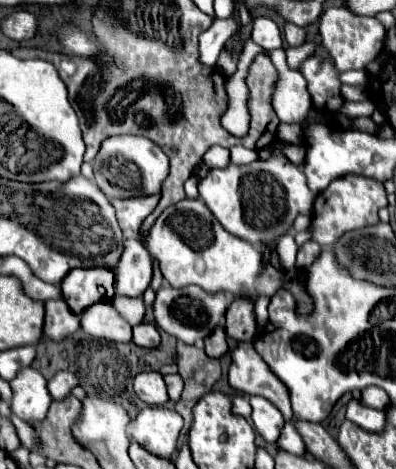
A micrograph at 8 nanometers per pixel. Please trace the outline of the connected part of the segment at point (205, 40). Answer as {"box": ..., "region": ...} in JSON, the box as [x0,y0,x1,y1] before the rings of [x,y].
{"box":[199,19,235,67],"region":[[[215,19],[213,25],[199,35],[199,63],[205,67],[215,67],[217,57],[225,45],[225,41],[235,31],[235,21],[229,19]]]}

